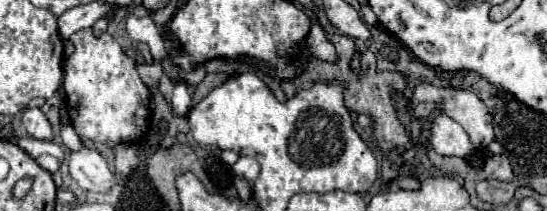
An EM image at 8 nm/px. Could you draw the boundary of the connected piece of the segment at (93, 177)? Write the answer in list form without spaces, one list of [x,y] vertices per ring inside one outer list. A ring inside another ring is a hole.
[[[84,147],[78,153],[70,153],[68,167],[72,179],[82,191],[110,193],[112,187],[118,183],[116,175],[108,169],[106,159],[90,147]]]

